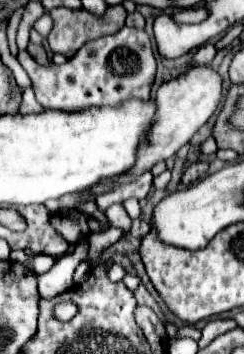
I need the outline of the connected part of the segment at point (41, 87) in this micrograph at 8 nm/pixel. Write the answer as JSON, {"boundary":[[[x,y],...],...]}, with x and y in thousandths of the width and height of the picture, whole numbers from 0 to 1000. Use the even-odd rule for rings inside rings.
{"boundary":[[[504,79],[463,102],[430,102],[414,119],[340,124],[332,141],[250,186],[160,186],[111,141],[70,153],[70,169],[119,209],[135,232],[135,254],[152,282],[184,305],[217,311],[348,311],[373,299],[488,299],[496,282],[520,277],[586,277],[602,282],[619,266],[627,220],[635,220],[635,153],[619,124],[586,124],[586,90],[561,79]],[[414,136],[414,141],[381,141]]]}

